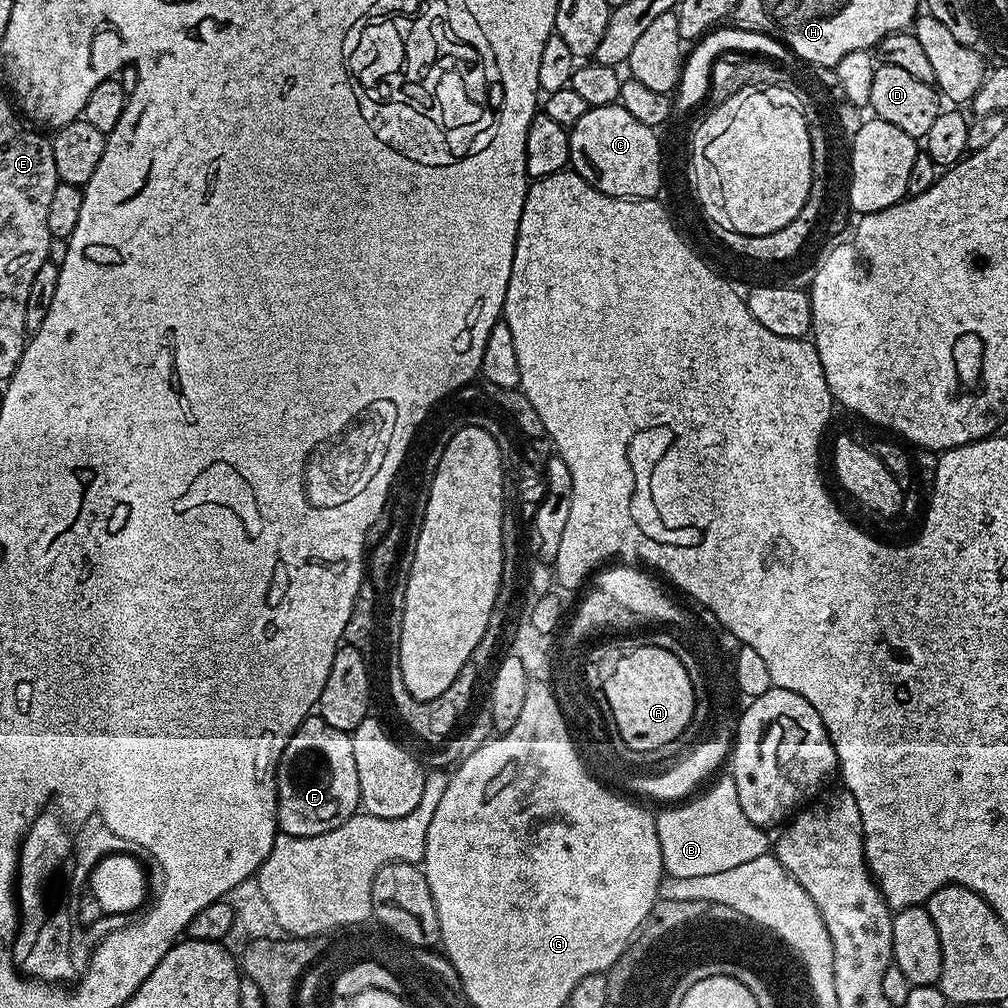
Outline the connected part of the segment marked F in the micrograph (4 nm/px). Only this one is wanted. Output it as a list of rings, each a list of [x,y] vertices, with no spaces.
[[[319,714],[309,715],[294,729],[280,761],[274,765],[274,779],[276,823],[286,836],[326,834],[357,815],[361,807],[352,737],[342,730],[334,730]]]

